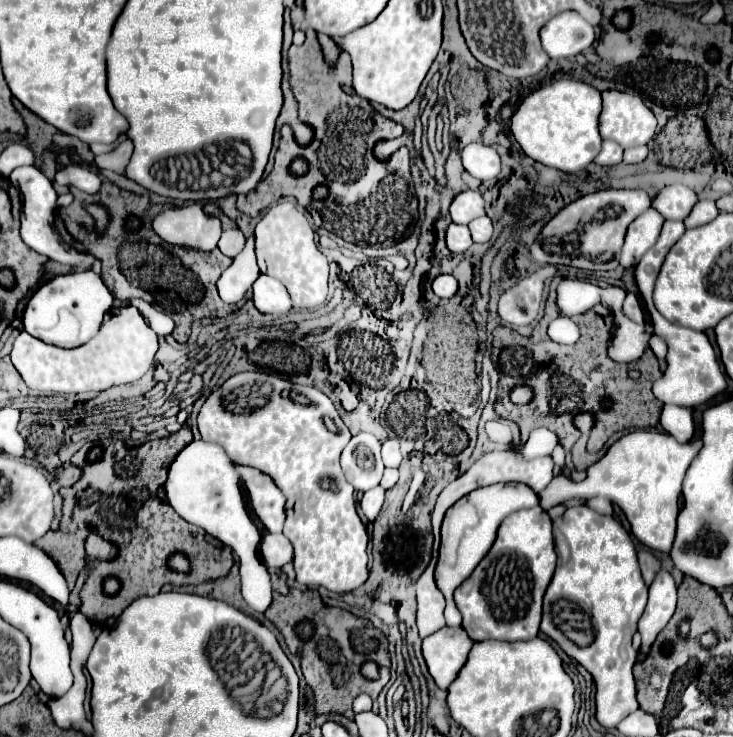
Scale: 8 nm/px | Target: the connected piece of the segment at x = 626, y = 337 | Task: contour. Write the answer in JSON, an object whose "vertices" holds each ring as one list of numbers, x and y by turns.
{"vertices":[[610,308,610,310,614,312,614,328,612,328,608,356,616,362,638,360,648,348,650,334,644,330,644,326,628,320,620,308]]}

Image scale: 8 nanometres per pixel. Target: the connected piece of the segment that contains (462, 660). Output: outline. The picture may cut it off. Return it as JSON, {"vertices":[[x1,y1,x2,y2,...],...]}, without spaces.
{"vertices":[[444,626,422,640,422,654,438,688,448,688,468,660,474,642,462,628]]}

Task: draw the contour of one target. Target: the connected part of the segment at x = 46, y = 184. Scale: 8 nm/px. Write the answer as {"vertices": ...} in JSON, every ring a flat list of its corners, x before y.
{"vertices":[[18,166,12,174,10,174,10,182,14,184,14,188,20,194,22,200,22,228,20,228,20,236,22,240,36,250,38,254,48,256,50,260,68,264,68,266,86,266,86,268,94,268,94,264,98,262,98,258,94,258,92,254,86,252,78,252,70,246,70,250,66,248,66,242,62,240,62,236,58,234,58,230,54,228,54,210,56,210,56,200,58,194,52,188,52,182,36,168,36,166]]}

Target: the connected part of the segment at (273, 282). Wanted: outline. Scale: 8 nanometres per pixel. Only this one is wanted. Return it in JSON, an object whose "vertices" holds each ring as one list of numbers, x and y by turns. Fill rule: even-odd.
{"vertices":[[260,274,254,282,254,306,262,314,286,316,292,310,292,300,282,282,272,276]]}

